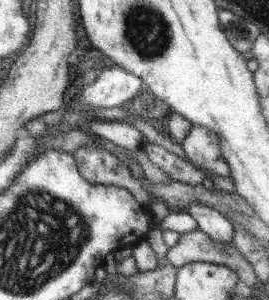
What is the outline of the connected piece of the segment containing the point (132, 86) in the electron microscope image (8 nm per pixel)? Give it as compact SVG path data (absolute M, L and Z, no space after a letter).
M103 68L98 72L96 80L83 85L77 102L96 109L121 107L122 104L136 102L144 87L142 78L127 72L124 68Z

